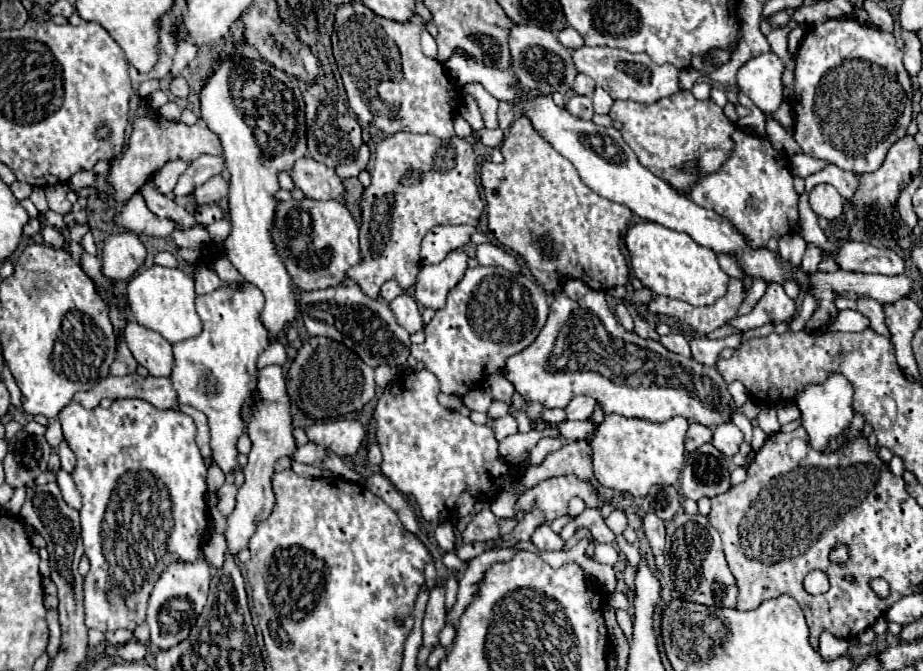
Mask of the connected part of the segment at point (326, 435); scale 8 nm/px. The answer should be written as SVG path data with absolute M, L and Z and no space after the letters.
M326 420L326 422L316 422L306 430L306 436L310 442L328 448L332 454L346 458L354 456L366 436L364 426L358 420Z

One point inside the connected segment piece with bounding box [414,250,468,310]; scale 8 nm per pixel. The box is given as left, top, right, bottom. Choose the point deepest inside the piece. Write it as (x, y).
(434, 282)

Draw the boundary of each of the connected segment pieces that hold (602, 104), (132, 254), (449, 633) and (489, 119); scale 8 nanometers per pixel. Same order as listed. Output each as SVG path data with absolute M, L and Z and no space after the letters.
M598 86L598 88L594 90L594 94L592 94L592 102L594 102L594 112L596 112L596 114L608 114L614 100L610 98L610 94L608 94L606 90L602 90L602 88Z
M130 232L112 234L104 240L100 258L104 276L110 280L128 280L144 264L146 248Z
M448 624L448 626L440 632L440 644L446 648L446 652L452 650L454 638L456 638L456 628L454 628L454 624Z
M466 84L464 90L468 94L472 94L478 100L480 112L484 116L484 126L486 128L498 128L498 120L496 120L496 110L498 110L498 100L494 96L490 96L482 84Z

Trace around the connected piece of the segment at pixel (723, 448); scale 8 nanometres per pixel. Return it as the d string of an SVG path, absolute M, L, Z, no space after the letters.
M732 422L728 424L718 424L714 428L714 436L712 436L712 444L726 456L734 456L740 448L740 444L744 442L742 430L738 426L734 426Z

